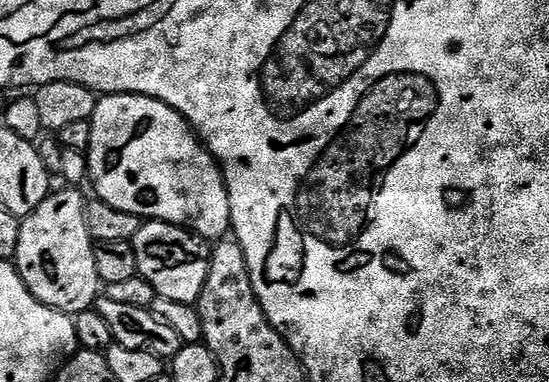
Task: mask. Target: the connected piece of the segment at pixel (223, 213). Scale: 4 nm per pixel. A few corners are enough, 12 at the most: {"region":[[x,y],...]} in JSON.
{"region":[[106,94],[101,202],[205,240],[231,231],[224,171],[185,118]]}

